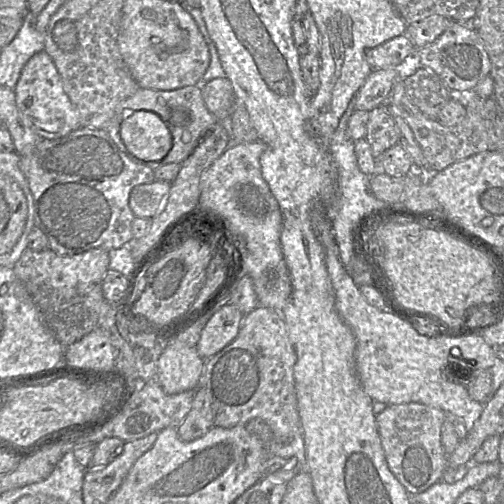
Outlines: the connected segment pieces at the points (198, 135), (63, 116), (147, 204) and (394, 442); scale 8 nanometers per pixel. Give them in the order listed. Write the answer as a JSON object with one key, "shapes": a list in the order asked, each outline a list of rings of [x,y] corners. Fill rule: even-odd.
{"shapes":[[[[201,85],[186,86],[175,90],[153,90],[139,88],[132,96],[120,102],[115,111],[115,115],[105,129],[109,137],[113,140],[121,152],[123,152],[132,162],[156,169],[162,165],[170,163],[183,163],[193,152],[200,139],[207,133],[217,120],[207,109],[201,92]],[[145,110],[156,113],[168,127],[172,136],[172,147],[168,154],[159,161],[141,161],[133,156],[124,145],[120,137],[120,127],[125,119],[134,112]]],[[[44,50],[27,61],[13,91],[23,121],[43,139],[58,139],[82,127],[78,114],[64,91],[58,70]]],[[[155,180],[134,187],[129,197],[129,207],[135,217],[153,219],[161,210],[171,183]]],[[[420,403],[388,405],[375,416],[388,467],[409,495],[421,493],[442,480],[448,457],[441,443],[441,429],[446,417],[443,411]]]]}

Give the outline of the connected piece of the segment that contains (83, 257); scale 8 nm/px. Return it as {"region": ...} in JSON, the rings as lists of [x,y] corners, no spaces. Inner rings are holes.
{"region":[[[27,248],[13,270],[64,349],[99,327],[101,308],[104,303],[109,303],[102,291],[102,282],[109,270],[107,250],[94,248],[80,254],[61,256],[50,248],[42,251]]]}

